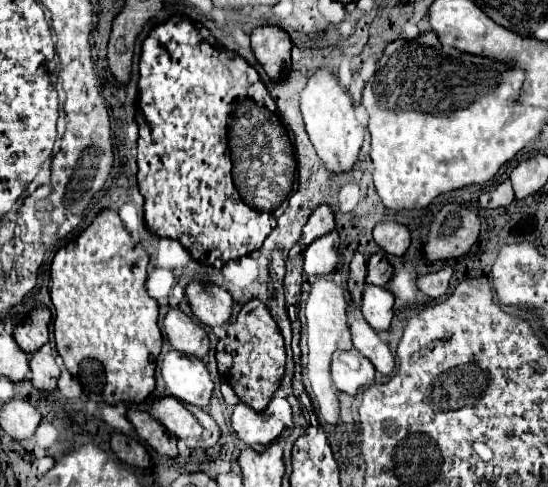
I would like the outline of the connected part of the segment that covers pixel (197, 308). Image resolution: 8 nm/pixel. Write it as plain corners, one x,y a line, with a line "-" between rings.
191,281
185,293
187,293
187,301
189,301
193,315
203,325
215,327
215,325
223,325
229,321
233,299
225,289
211,285
211,283

